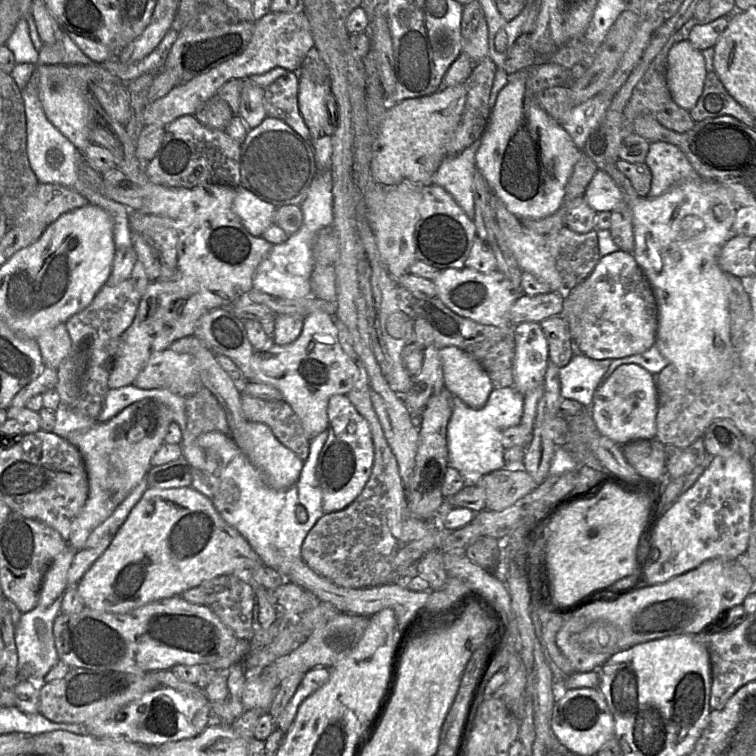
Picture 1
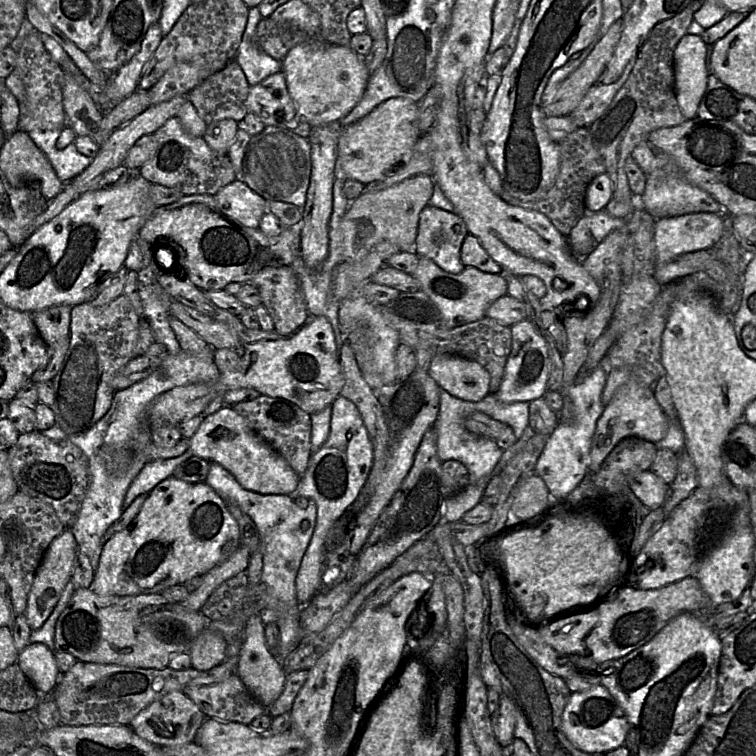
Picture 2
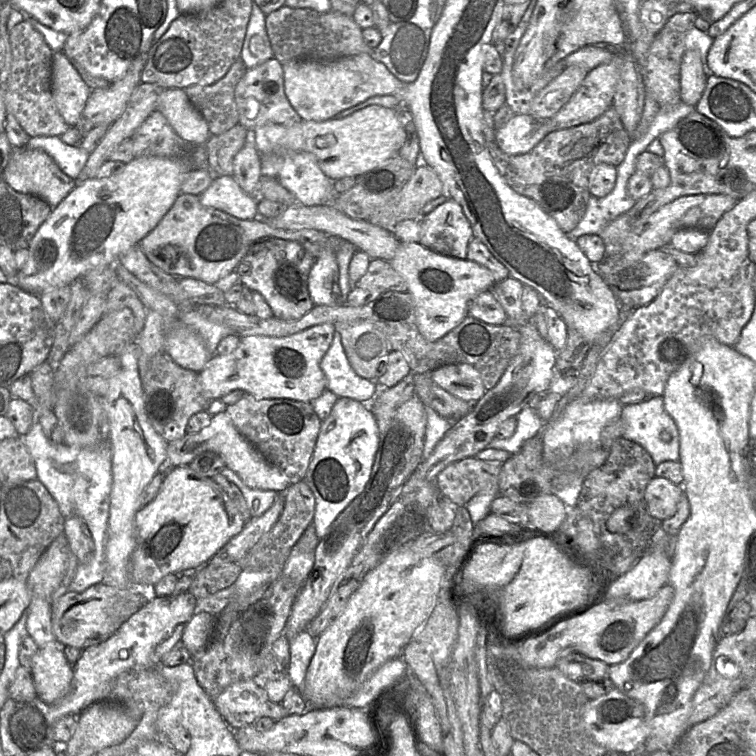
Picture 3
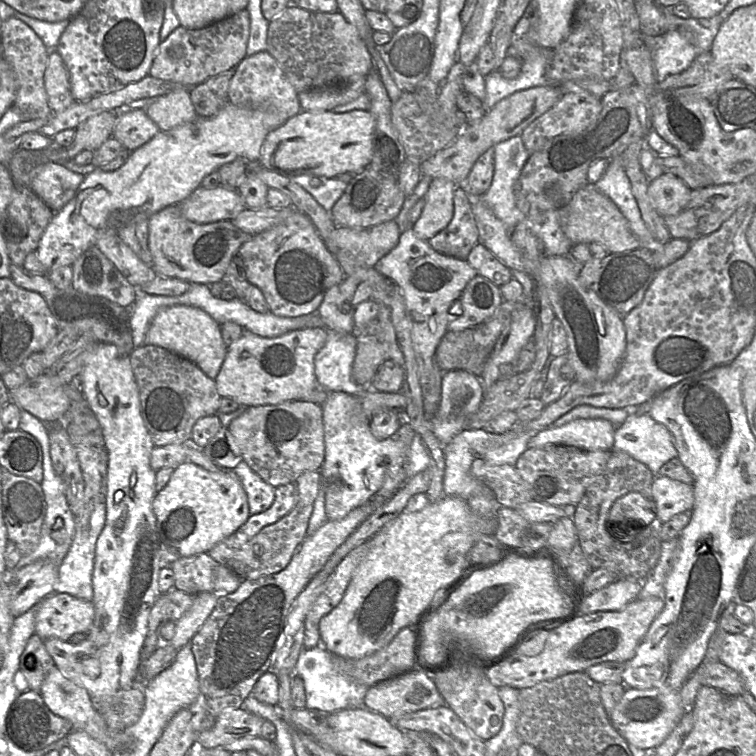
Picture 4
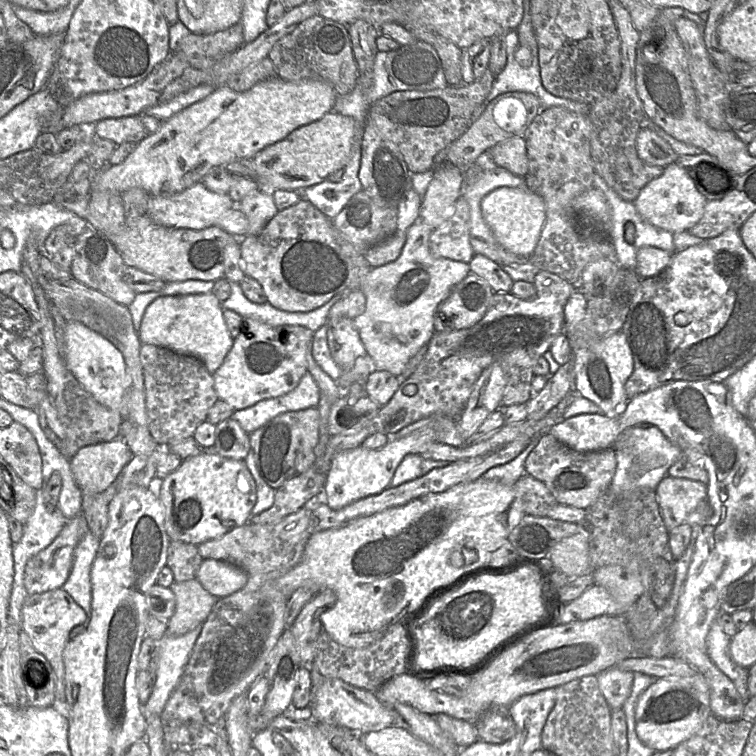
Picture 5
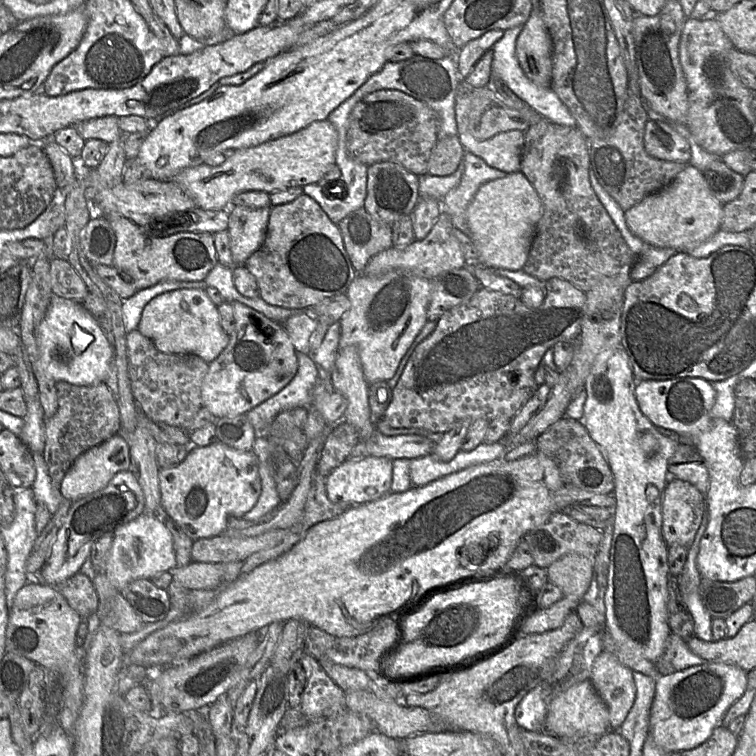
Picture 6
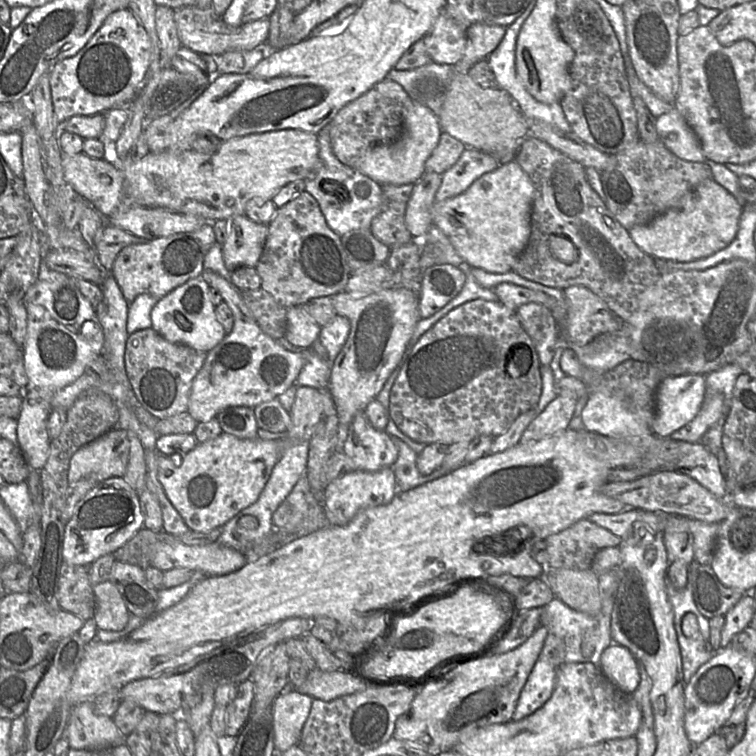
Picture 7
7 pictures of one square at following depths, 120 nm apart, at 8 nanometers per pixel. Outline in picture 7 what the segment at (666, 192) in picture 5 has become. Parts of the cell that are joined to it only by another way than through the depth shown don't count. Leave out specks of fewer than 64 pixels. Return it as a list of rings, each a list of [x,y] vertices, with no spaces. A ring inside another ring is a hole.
[[[706,179],[687,193],[679,208],[670,209],[650,223],[628,230],[635,244],[653,258],[691,262],[729,246],[739,228],[744,204],[713,179]]]

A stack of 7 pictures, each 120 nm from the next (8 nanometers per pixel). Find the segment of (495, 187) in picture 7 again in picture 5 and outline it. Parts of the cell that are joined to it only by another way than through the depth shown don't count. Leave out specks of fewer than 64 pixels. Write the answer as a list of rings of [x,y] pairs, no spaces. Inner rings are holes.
[[[528,186],[498,187],[482,199],[481,210],[485,222],[503,248],[520,257],[532,256],[546,221],[546,206],[539,194]]]

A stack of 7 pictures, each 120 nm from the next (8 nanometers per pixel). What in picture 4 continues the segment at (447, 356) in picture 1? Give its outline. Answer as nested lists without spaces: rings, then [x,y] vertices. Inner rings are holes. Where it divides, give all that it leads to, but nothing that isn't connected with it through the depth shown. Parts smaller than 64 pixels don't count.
[[[457,369],[442,374],[440,404],[435,417],[430,417],[432,431],[442,446],[466,429],[468,418],[480,407],[483,392],[481,381],[468,371]]]

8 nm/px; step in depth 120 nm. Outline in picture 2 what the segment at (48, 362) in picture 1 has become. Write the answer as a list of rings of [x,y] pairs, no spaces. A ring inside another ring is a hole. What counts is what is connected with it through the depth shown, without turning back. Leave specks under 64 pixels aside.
[[[54,305],[32,313],[34,324],[47,346],[70,337],[71,310],[69,305]]]

